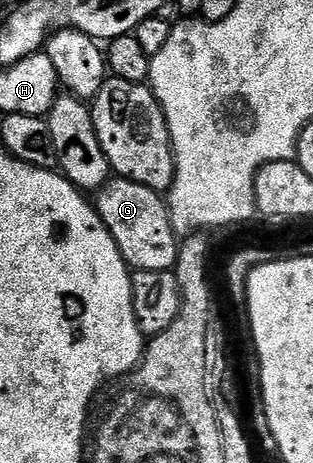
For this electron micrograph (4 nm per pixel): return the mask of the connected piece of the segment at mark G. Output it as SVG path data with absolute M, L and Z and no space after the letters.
M114 177L97 192L96 210L134 271L169 271L177 264L180 239L174 234L167 200L159 192L131 179Z

